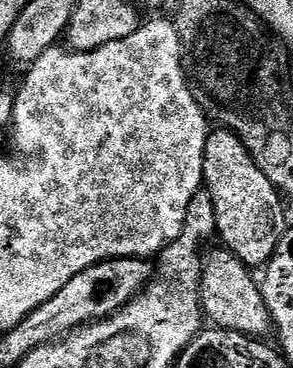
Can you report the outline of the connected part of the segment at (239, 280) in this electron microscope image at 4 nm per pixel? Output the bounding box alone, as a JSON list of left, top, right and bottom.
[199,248,272,339]

